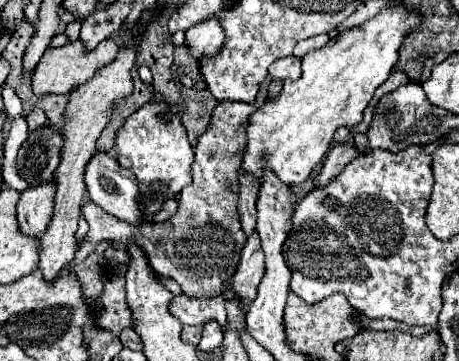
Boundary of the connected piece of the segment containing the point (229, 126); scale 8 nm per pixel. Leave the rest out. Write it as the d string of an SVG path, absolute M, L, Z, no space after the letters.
M266 76L266 80L260 84L260 92L254 104L220 102L216 106L216 110L212 112L210 126L200 136L198 146L194 150L192 184L182 188L178 198L178 212L170 220L162 224L146 222L144 226L132 226L106 214L94 202L86 202L82 206L82 216L88 222L90 232L82 248L78 248L74 262L70 262L70 266L66 266L62 274L68 274L78 262L82 262L100 240L120 242L124 246L126 242L134 240L144 248L150 266L160 276L176 280L188 298L214 298L222 294L222 286L236 272L240 252L248 238L242 232L238 214L238 168L242 160L242 150L246 148L246 118L266 100L270 80L272 78Z

